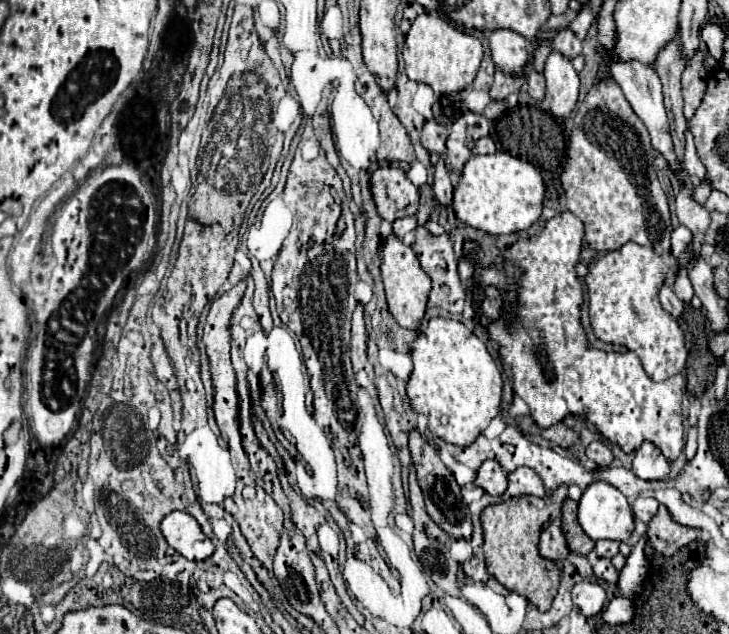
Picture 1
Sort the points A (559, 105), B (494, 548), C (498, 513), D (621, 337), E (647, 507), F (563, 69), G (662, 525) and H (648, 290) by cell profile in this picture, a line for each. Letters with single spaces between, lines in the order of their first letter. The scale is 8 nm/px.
A F
B C
D H
E
G

